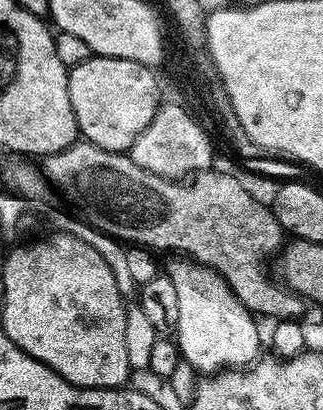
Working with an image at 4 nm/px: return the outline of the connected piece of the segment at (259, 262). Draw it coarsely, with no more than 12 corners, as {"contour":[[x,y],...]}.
{"contour":[[84,139],[43,172],[93,228],[213,269],[250,313],[283,230],[239,178],[160,177]]}

